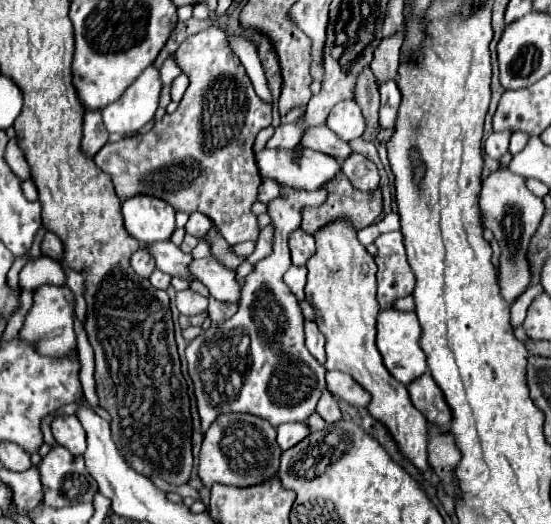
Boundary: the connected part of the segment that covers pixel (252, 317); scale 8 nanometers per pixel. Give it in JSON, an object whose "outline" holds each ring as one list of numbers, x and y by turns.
{"outline":[[281,188,281,194,267,204,271,226,275,228,273,252,259,260,245,278,239,310,227,322,211,326,189,342,187,362,195,382,203,430,223,412,251,412,269,424,305,422,313,414,325,388,325,368,305,348,305,318,299,300,283,284,283,274,291,266,287,236,299,228,301,208,318,207,325,196,323,190]]}

